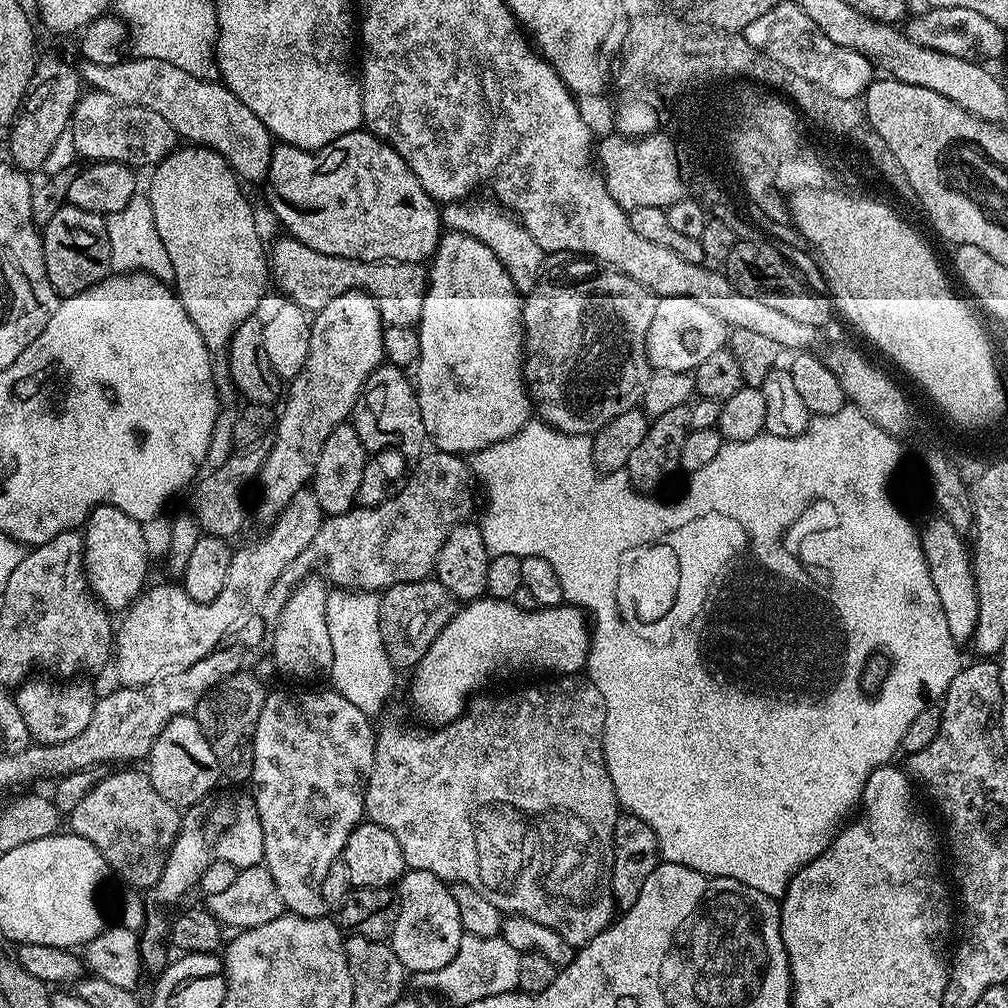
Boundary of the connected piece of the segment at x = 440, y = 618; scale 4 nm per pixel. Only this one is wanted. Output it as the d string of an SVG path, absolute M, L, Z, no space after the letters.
M435 578L402 582L383 589L380 596L380 633L386 654L397 669L415 669L416 663L430 650L430 642L451 622L458 611L458 601Z

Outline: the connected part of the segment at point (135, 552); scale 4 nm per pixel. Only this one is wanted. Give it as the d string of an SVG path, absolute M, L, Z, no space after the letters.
M99 504L88 515L84 538L84 573L97 600L109 610L127 609L144 591L148 576L148 540L144 537L145 525L130 518L118 506Z

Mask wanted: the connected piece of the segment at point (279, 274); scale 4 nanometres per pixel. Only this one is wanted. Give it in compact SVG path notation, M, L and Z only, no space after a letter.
M283 238L270 248L270 276L285 292L291 303L302 306L305 312L320 312L334 298L347 292L367 292L376 300L380 317L387 327L419 325L426 287L426 272L419 264L393 260L351 260L330 254L318 254L301 240Z

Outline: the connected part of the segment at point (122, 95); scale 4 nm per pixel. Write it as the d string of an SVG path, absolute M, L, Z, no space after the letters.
M125 58L114 66L94 66L84 62L78 71L83 83L89 89L105 92L118 102L142 106L162 114L170 122L177 137L186 139L193 145L204 145L212 148L225 159L241 181L263 181L268 174L268 163L272 157L274 138L262 126L262 118L241 102L229 88L216 80L194 78L170 62L158 58Z

